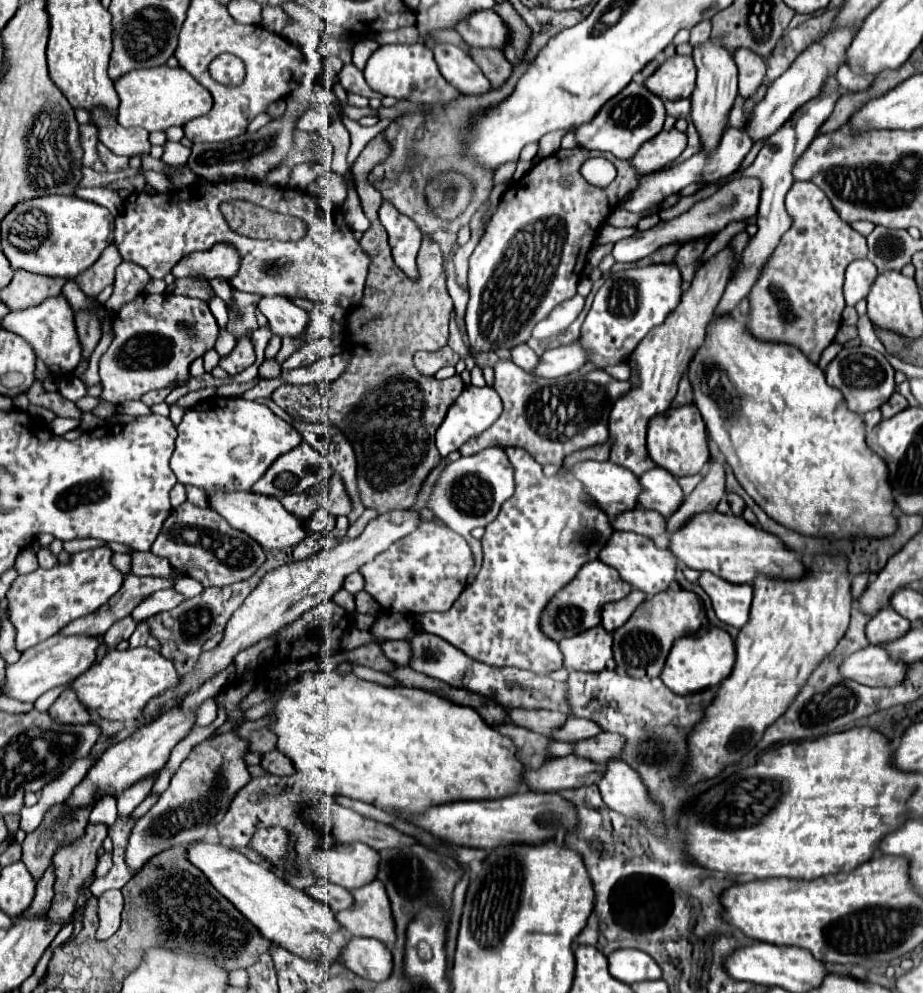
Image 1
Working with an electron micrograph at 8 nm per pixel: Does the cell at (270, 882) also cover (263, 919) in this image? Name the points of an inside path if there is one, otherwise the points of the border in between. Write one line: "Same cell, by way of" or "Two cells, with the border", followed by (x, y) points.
Same cell, by way of (267, 901)

